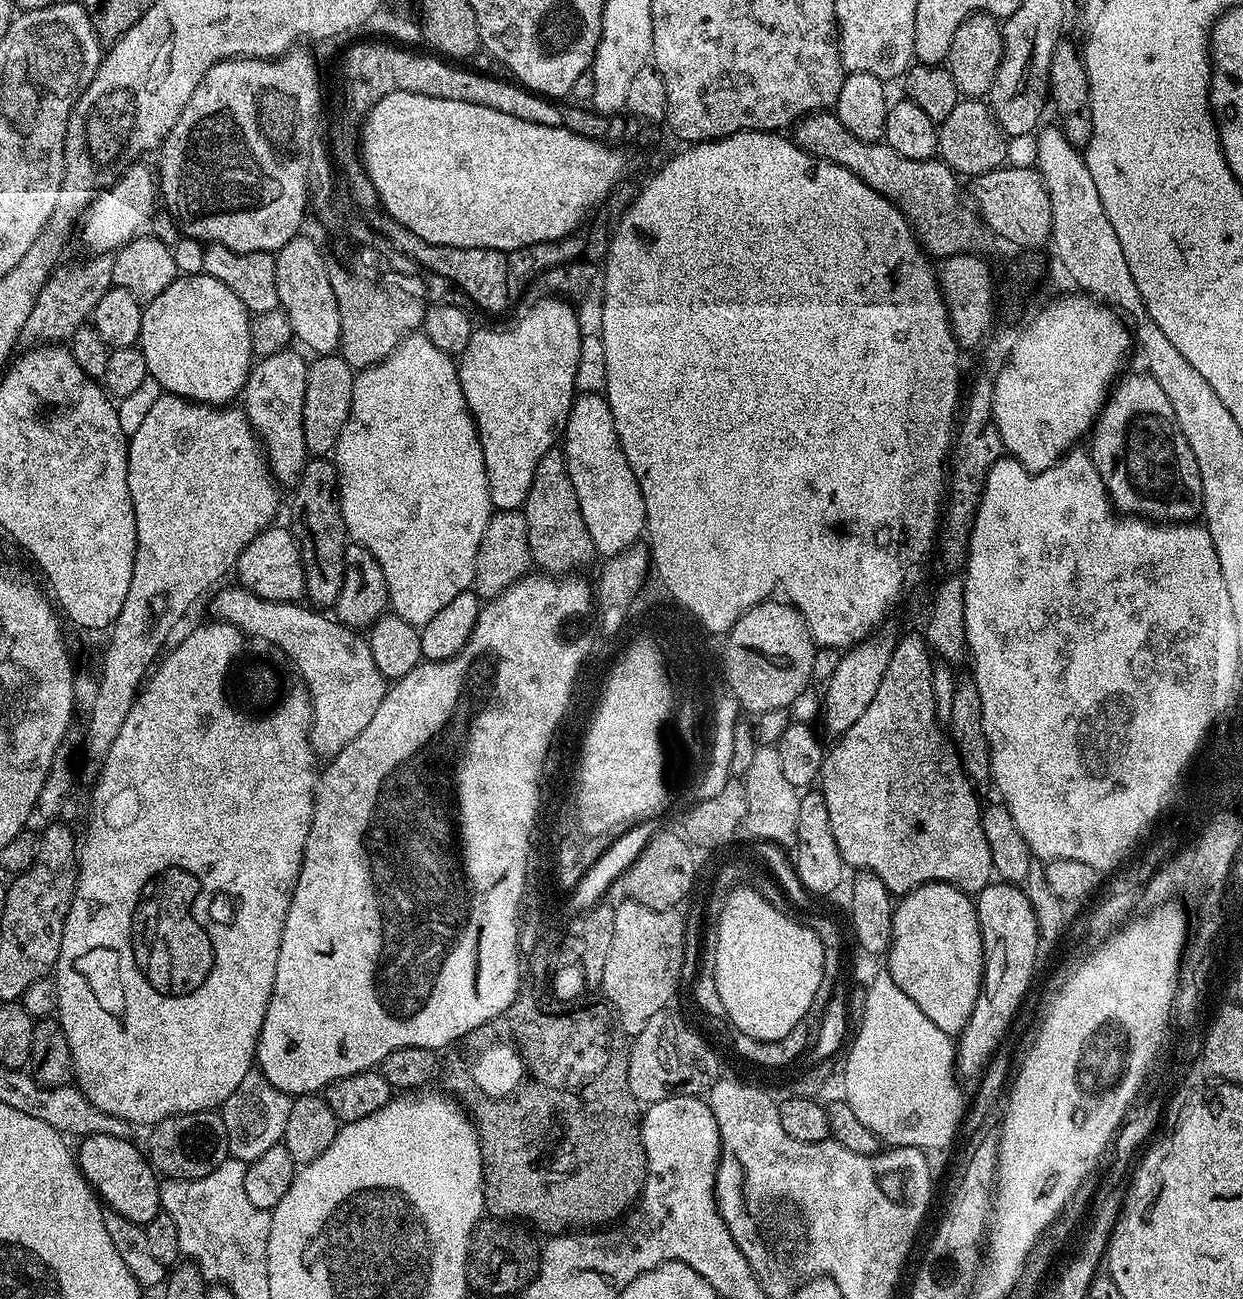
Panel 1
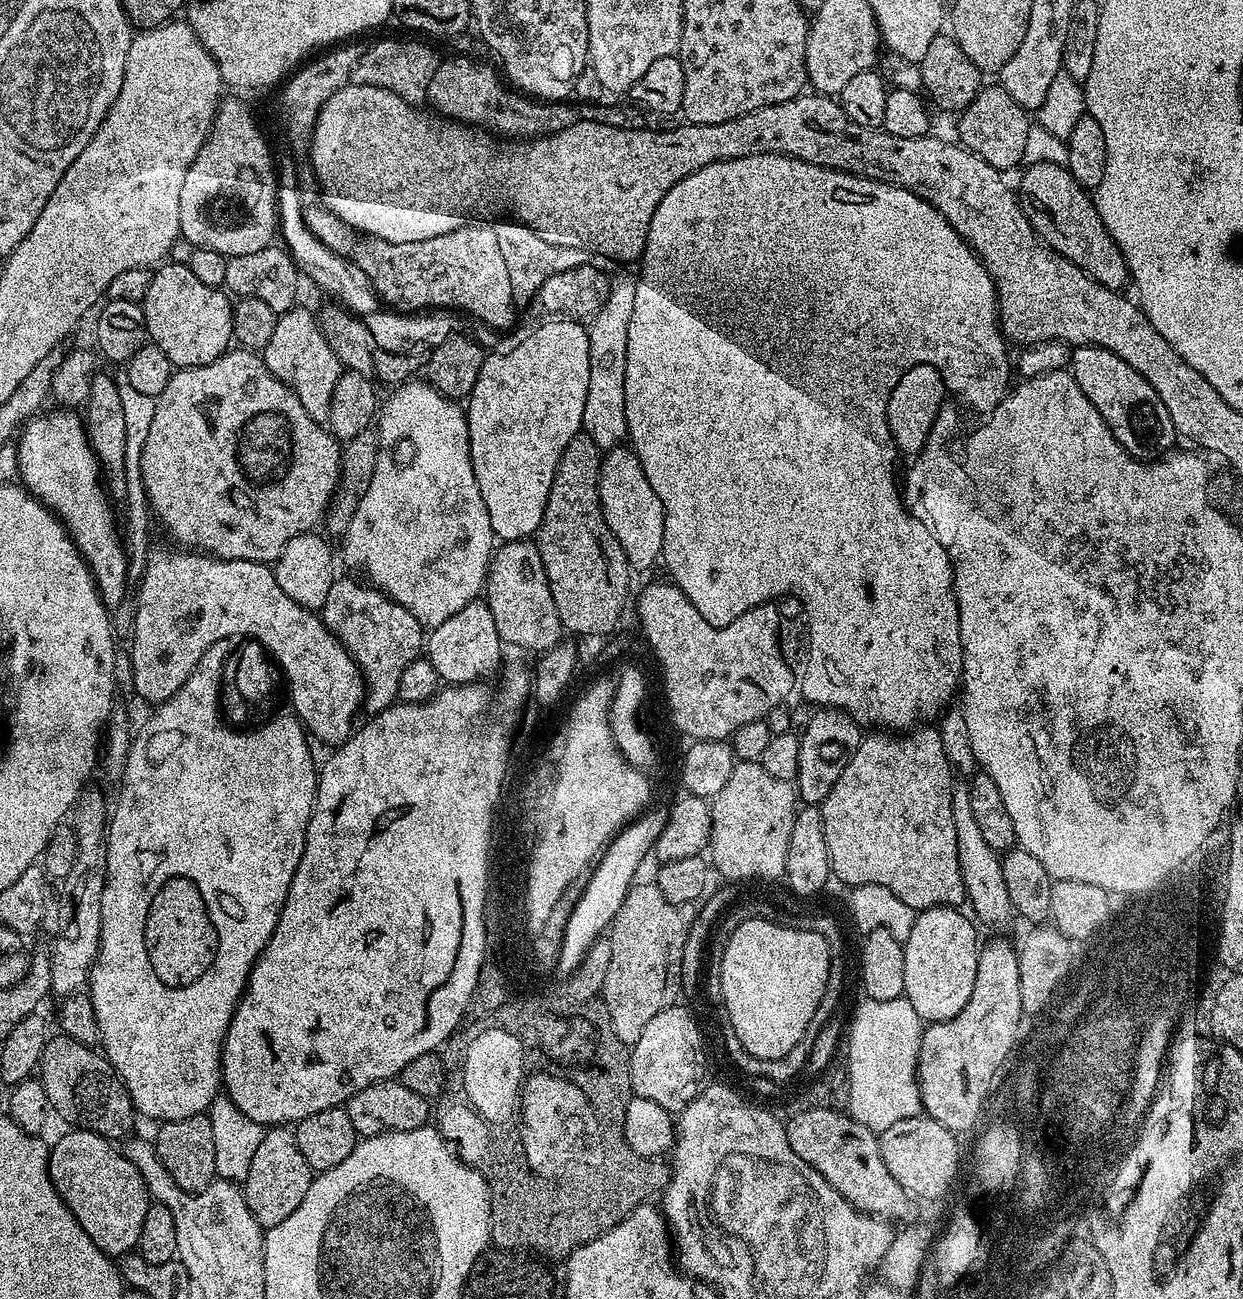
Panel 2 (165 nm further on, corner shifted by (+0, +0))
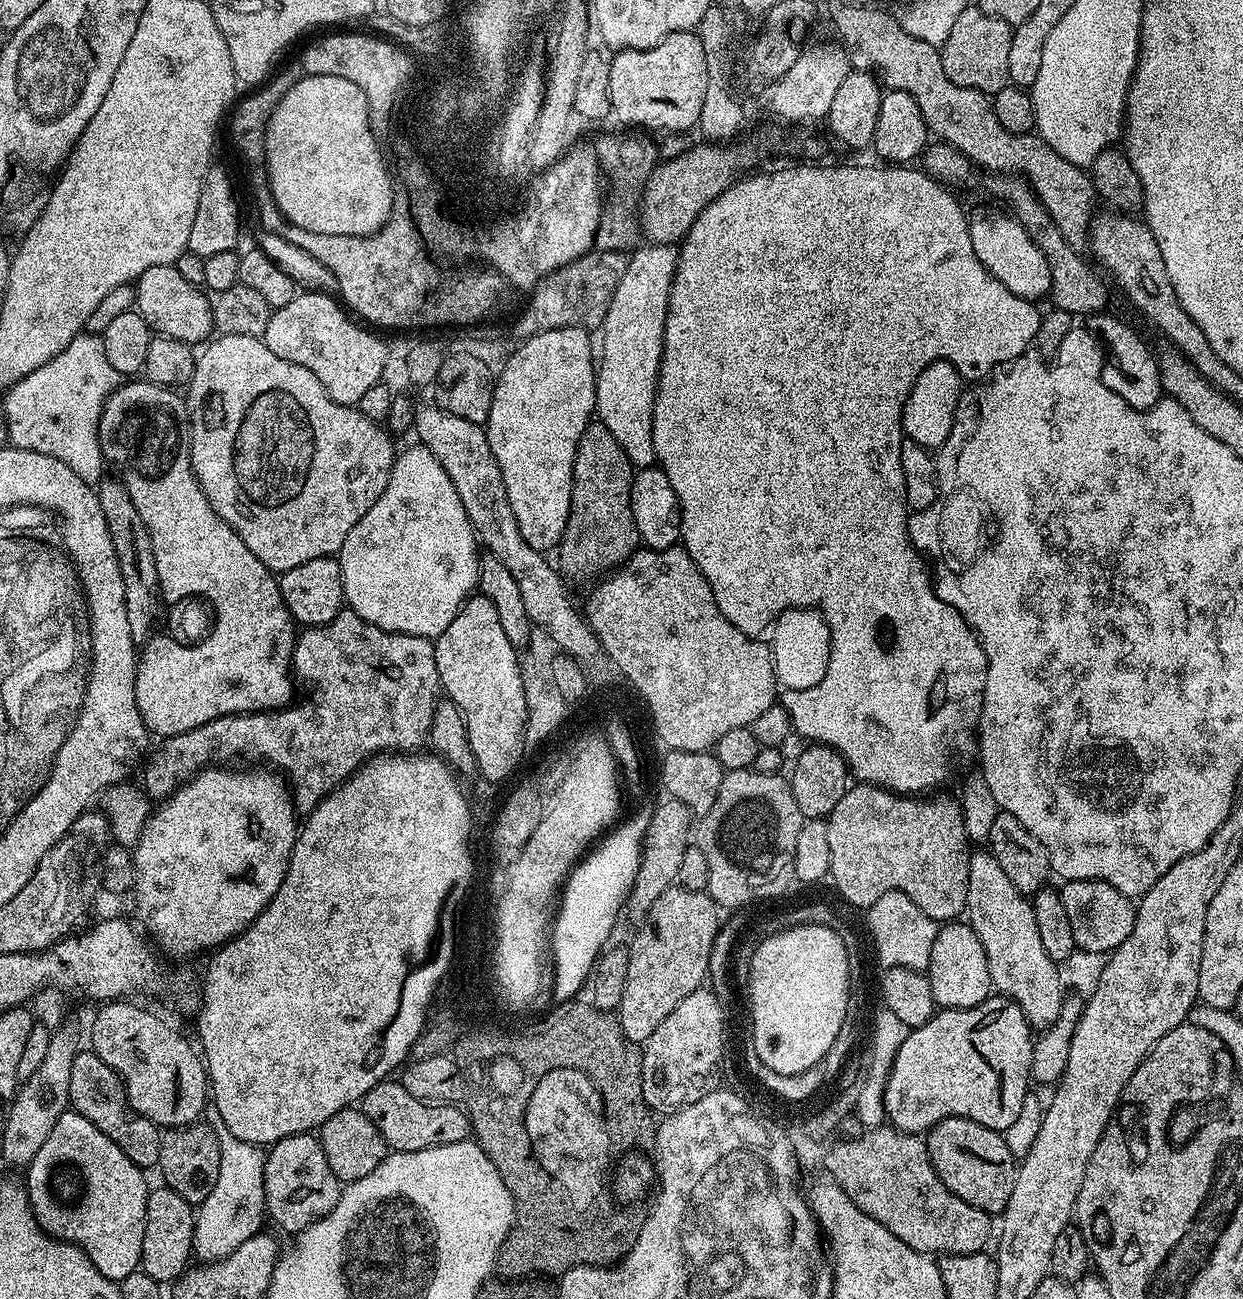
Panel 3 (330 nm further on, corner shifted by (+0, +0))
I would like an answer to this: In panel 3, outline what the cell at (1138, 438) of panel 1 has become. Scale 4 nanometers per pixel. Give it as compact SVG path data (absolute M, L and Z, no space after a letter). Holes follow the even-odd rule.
M1097 314L1087 317L1086 324L1091 331L1097 333L1106 349L1104 368L1100 372L1102 382L1122 398L1131 408L1147 410L1153 408L1162 398L1160 387L1160 365L1157 357L1152 356L1148 344L1127 324L1116 316Z

